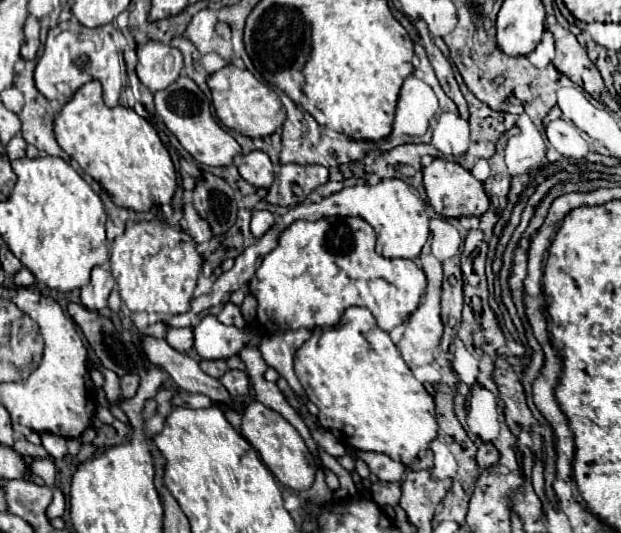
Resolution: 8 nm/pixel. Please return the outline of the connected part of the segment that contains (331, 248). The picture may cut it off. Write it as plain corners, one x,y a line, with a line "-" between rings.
323,218
323,220
315,220
315,222
307,222
307,220
297,220
293,222
285,232
281,232
279,236
279,244
273,252
269,252
265,258
263,258
263,264
257,268
255,276
253,276
253,286
249,282
249,290
255,294
257,302
259,302
259,308
257,308
257,320
259,320
259,326
263,328
263,332
269,332
269,334
279,334
279,332
285,332
285,330
299,330
299,328
315,328
315,326
337,326
339,324
339,318
341,314
345,312
345,308
349,306
365,306
373,312
377,324
381,330
385,332
391,332
395,326
403,324
409,314
417,308
423,292
425,292
425,286
427,286
427,280
425,280
425,272
413,262
413,260
391,260
391,258
383,258
377,254
375,250
375,232
373,228
361,220
361,218

